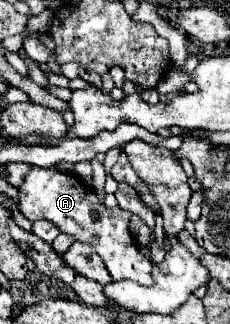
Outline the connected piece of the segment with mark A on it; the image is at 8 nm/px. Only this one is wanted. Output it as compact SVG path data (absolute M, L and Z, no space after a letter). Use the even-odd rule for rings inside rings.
M32 168L24 182L18 188L20 198L20 212L28 220L50 220L68 236L74 236L78 242L90 244L98 256L104 260L110 276L114 280L134 280L142 286L152 286L152 264L148 264L146 256L142 254L136 240L130 236L128 224L120 224L114 220L114 208L102 206L94 192L86 188L86 184L74 176L60 172L58 168Z

